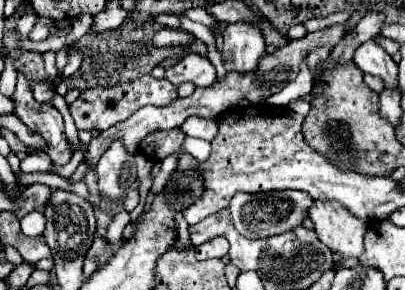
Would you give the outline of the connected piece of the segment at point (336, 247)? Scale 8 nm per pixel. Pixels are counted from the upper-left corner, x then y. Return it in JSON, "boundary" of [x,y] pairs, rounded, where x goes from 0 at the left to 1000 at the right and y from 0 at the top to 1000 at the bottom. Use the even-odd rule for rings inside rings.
{"boundary":[[[775,690],[760,745],[775,766],[775,800],[790,834],[820,869],[840,883],[889,883],[899,869],[894,828],[909,779],[899,759],[854,731],[844,703]]]}

